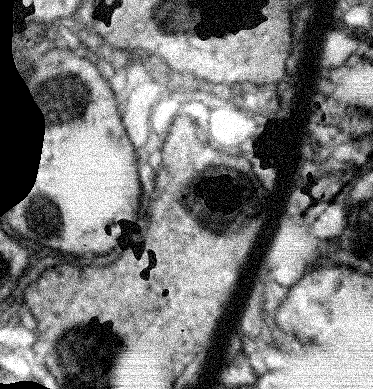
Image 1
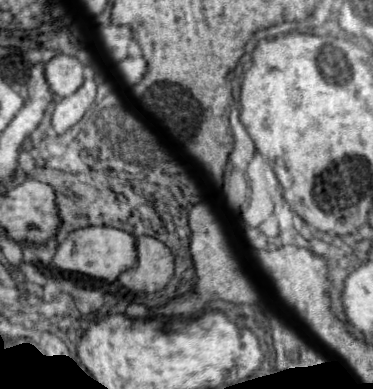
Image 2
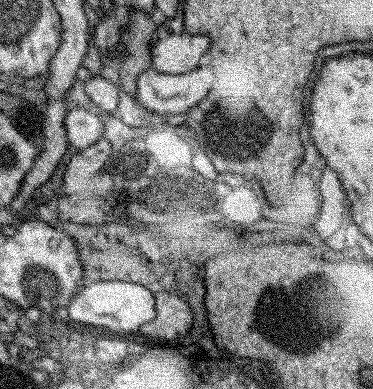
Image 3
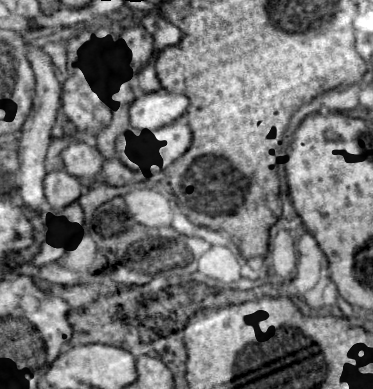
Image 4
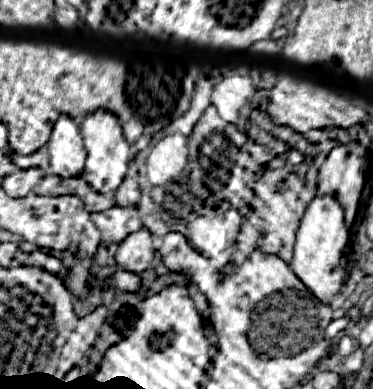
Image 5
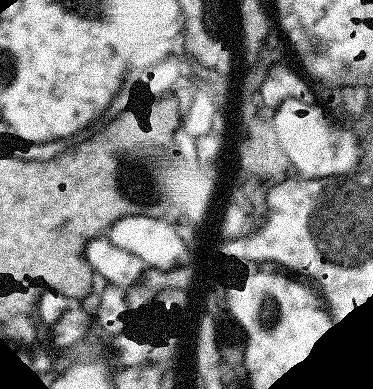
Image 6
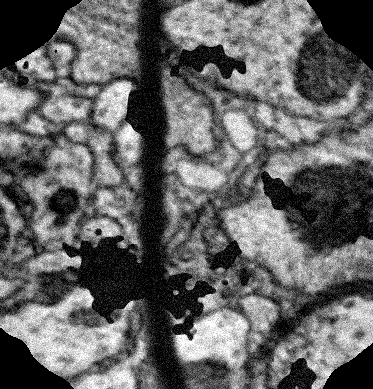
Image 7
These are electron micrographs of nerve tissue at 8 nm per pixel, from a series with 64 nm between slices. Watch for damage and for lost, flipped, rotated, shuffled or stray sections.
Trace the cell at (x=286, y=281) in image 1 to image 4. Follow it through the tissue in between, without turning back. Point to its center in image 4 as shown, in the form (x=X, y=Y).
(x=80, y=160)

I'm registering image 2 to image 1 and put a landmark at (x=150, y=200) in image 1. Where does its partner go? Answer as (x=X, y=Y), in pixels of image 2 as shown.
(x=228, y=106)

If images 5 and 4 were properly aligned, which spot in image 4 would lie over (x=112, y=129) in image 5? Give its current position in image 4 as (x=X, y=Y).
(x=179, y=149)

